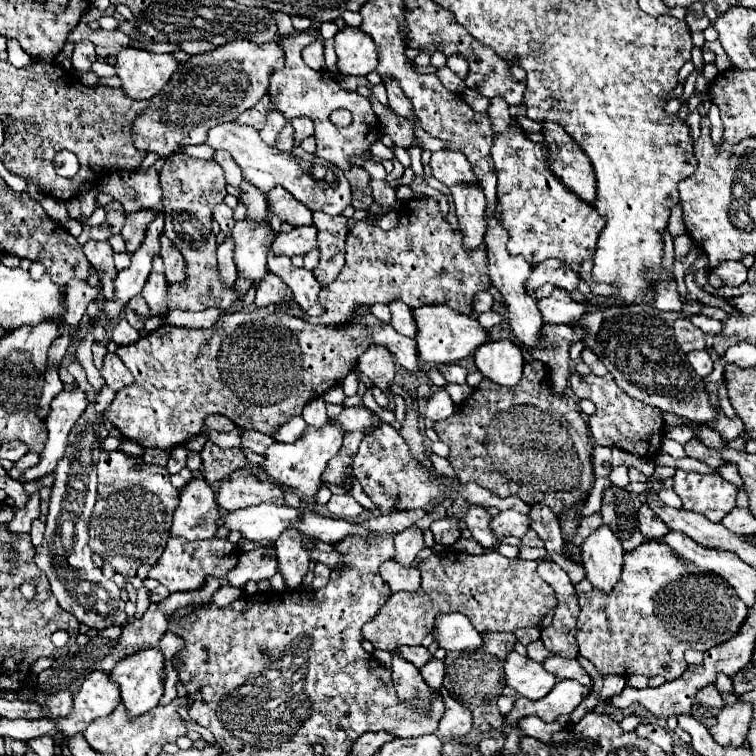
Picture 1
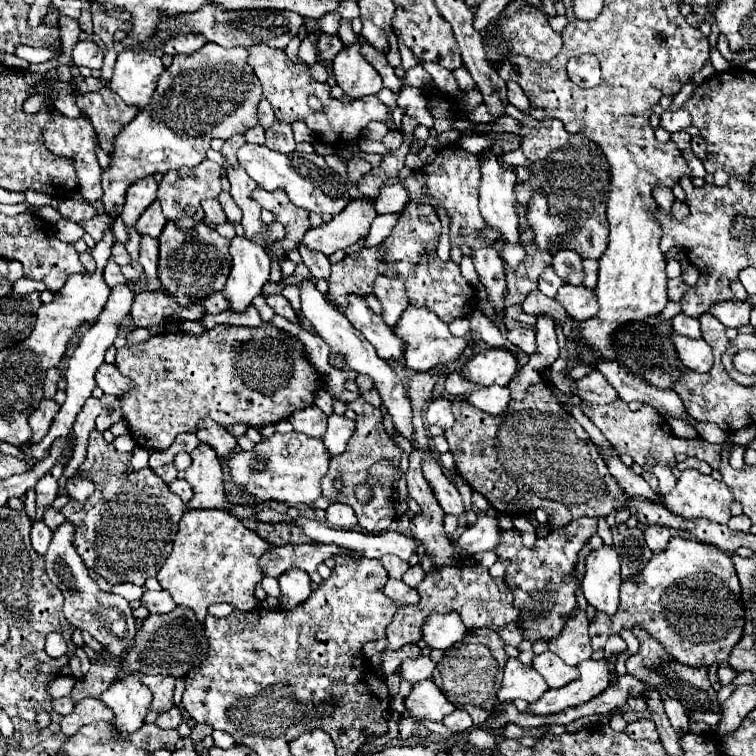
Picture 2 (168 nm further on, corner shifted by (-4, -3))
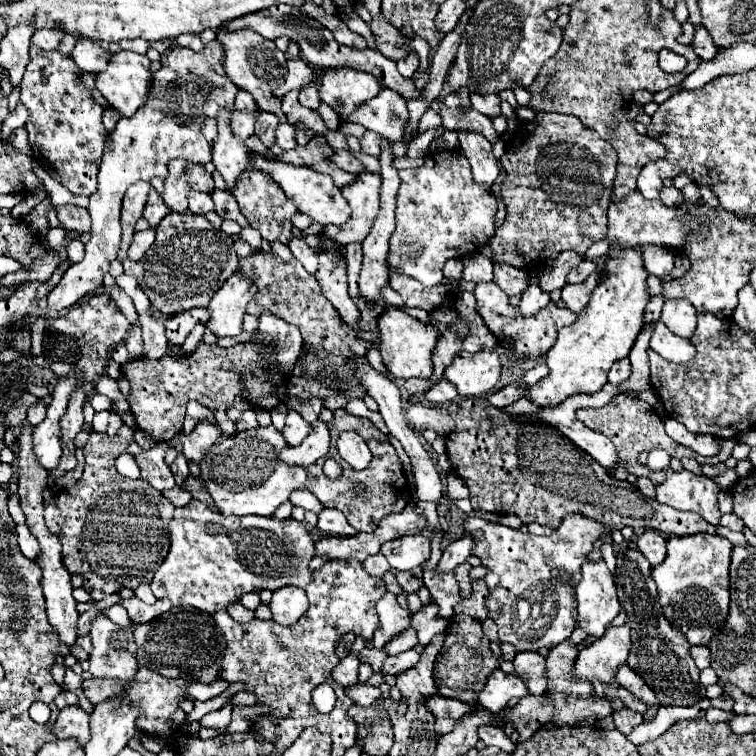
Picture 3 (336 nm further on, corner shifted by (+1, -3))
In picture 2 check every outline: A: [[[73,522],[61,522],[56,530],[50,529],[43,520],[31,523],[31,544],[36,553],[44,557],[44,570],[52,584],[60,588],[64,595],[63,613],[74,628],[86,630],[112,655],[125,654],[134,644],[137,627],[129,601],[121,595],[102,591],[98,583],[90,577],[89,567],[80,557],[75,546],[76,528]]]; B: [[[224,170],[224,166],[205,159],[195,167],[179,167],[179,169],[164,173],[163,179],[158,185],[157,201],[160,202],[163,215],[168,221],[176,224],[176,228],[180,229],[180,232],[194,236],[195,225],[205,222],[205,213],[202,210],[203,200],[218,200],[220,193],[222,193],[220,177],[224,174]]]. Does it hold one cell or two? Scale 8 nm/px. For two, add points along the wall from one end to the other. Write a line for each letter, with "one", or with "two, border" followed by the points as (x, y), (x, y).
A: two, border (53, 530), (49, 544), (42, 555)
B: one

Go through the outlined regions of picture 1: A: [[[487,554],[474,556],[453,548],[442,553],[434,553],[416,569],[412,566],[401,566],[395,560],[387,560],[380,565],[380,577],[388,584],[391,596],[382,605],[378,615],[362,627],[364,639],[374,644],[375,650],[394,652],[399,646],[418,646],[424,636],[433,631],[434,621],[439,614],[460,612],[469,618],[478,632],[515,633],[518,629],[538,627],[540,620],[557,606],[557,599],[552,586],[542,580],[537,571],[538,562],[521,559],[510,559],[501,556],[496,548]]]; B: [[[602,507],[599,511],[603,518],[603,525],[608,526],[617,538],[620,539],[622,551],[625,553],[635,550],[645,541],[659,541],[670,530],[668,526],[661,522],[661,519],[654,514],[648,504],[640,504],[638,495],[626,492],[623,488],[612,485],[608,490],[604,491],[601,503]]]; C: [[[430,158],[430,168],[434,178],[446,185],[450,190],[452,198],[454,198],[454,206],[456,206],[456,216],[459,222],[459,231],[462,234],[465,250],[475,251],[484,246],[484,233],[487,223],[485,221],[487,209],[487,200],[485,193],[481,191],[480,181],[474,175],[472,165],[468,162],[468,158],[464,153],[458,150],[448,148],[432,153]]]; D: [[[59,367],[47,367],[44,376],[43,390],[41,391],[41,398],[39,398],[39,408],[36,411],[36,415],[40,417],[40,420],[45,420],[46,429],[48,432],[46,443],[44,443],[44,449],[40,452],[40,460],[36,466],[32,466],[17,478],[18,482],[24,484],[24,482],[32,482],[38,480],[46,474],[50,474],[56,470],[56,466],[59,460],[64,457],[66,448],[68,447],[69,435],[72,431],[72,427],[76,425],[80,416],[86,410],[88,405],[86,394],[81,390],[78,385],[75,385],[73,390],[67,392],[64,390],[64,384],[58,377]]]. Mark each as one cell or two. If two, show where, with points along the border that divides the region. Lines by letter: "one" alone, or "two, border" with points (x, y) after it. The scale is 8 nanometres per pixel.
A: two, border (418, 569), (420, 584), (415, 591), (401, 590), (391, 593)
B: two, border (641, 505), (637, 510), (636, 522), (645, 540)
C: two, border (479, 186), (476, 184), (455, 184), (449, 188)
D: two, border (63, 390), (51, 402), (45, 419)

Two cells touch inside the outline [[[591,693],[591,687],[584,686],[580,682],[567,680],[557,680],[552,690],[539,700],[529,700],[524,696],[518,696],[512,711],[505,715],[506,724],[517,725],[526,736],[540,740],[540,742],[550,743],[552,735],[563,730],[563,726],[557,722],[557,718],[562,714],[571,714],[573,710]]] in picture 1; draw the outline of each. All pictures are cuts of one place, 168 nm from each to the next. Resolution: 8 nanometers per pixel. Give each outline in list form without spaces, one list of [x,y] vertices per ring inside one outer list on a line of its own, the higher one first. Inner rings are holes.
[[[571,679],[557,680],[544,698],[529,700],[518,696],[512,711],[505,715],[506,724],[515,726],[522,718],[532,715],[542,718],[544,722],[557,722],[557,718],[562,714],[571,714],[590,693],[591,687],[580,682]]]
[[[533,715],[522,718],[517,726],[526,736],[545,743],[550,743],[552,735],[563,730],[563,726],[559,722],[544,722],[542,718]]]

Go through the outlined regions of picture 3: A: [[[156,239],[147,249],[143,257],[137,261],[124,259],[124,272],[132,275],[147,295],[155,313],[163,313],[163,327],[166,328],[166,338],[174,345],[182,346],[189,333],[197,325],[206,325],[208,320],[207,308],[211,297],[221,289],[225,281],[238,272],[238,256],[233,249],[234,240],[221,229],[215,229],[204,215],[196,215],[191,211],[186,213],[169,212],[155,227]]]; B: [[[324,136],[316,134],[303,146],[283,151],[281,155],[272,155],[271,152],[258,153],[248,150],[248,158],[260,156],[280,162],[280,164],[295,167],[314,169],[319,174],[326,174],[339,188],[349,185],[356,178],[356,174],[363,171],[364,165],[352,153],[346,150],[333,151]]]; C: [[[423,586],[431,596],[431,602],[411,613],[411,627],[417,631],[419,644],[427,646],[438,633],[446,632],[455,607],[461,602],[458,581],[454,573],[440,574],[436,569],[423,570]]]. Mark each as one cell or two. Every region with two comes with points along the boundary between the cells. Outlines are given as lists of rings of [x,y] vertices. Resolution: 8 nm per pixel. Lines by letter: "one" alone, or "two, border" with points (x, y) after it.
A: two, border (205, 308), (195, 307), (163, 317)
B: two, border (334, 152), (329, 158), (342, 170), (355, 174)
C: two, border (432, 599), (438, 606), (437, 615), (448, 621)

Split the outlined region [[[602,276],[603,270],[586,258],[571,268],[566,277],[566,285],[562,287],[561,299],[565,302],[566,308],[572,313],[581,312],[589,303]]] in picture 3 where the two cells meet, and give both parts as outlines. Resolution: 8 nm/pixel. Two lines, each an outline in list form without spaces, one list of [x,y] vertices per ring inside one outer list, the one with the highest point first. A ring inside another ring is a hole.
[[[583,258],[581,263],[578,263],[577,266],[571,268],[569,274],[566,277],[566,284],[578,284],[584,283],[587,280],[587,277],[597,270],[597,266],[589,261],[589,259]]]
[[[597,268],[593,271],[584,283],[578,284],[566,284],[562,287],[561,299],[565,302],[566,308],[572,311],[572,313],[578,314],[587,306],[594,289],[600,282],[600,278],[603,276],[603,270]]]

